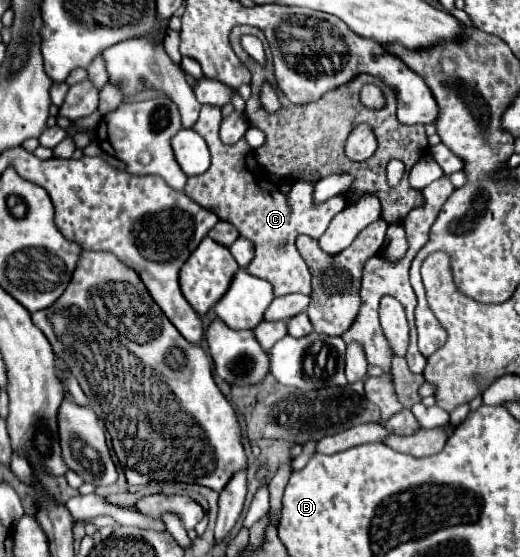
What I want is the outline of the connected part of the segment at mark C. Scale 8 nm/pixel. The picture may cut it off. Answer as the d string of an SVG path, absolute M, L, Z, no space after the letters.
M209 104L202 105L200 118L192 126L192 130L196 130L206 140L210 154L212 154L212 166L208 168L206 174L188 178L184 192L194 202L198 202L202 208L212 210L220 220L234 224L242 236L254 242L256 256L246 266L246 270L258 278L268 280L274 286L274 296L292 294L292 292L310 294L312 292L310 270L304 258L300 256L300 252L294 248L296 236L298 234L322 234L322 238L318 240L320 246L324 250L330 248L330 254L338 254L354 242L360 230L364 230L368 224L372 224L374 220L382 216L380 200L374 196L364 196L346 206L342 196L332 196L326 202L316 204L316 210L314 210L314 184L312 182L296 182L292 186L292 194L286 198L278 190L278 186L270 182L268 172L262 166L258 166L258 162L254 160L254 152L246 144L244 138L232 146L220 142L221 121L222 114L219 107Z

